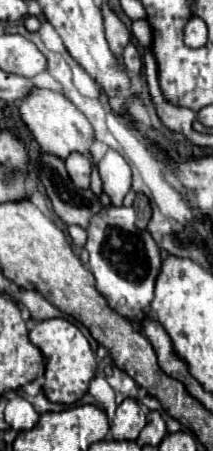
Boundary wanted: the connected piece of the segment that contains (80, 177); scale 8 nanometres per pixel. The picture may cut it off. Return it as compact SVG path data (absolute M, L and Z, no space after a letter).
M70 155L66 159L66 169L68 169L68 175L72 179L72 183L78 187L78 189L88 189L90 187L90 161L84 157L84 155Z

